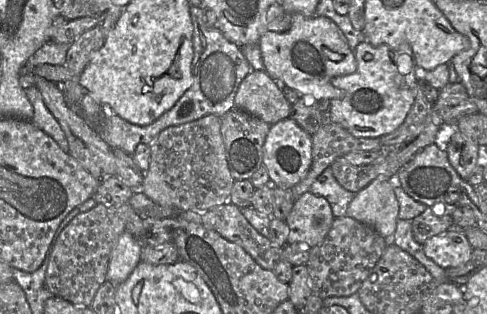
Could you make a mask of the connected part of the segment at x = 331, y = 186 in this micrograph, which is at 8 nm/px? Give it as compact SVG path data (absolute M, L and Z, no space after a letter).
M330 167L312 183L310 192L327 199L334 218L346 216L348 206L355 196L355 193L346 190L338 183Z

